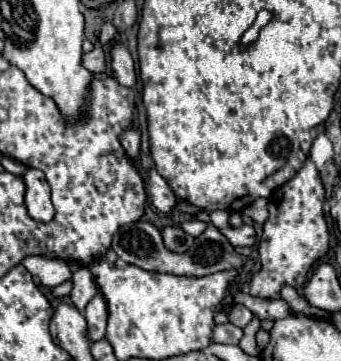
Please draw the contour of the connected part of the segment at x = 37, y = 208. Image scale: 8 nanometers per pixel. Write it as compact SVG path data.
M27 169L23 173L23 181L25 181L25 187L27 187L25 189L25 207L27 207L29 215L35 221L49 223L55 215L55 207L51 203L51 189L47 185L43 171Z

